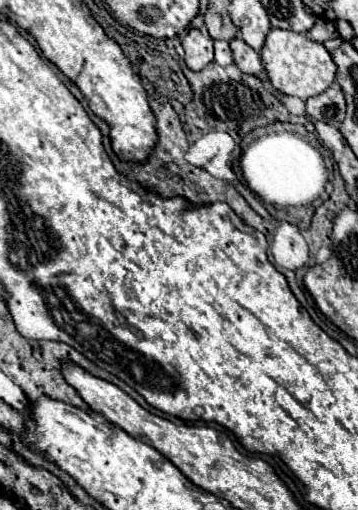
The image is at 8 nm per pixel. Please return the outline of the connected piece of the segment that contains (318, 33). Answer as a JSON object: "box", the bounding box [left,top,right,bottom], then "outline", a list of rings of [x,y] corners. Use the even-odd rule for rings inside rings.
{"box":[308,19,336,43],"outline":[[[318,19],[316,25],[308,31],[308,37],[316,43],[324,43],[328,39],[332,39],[336,35],[336,27],[332,21],[326,21],[326,19]]]}

